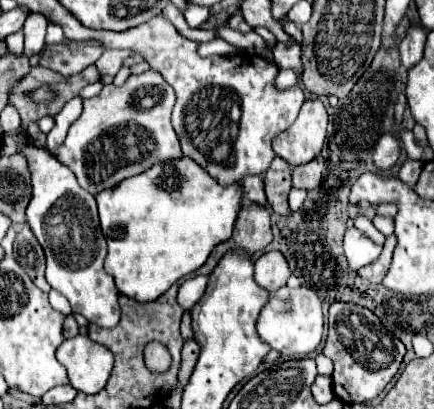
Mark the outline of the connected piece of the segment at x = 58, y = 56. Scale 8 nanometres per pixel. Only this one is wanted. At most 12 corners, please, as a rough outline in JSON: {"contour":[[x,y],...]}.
{"contour":[[45,45],[41,65],[61,75],[81,73],[103,49]]}

